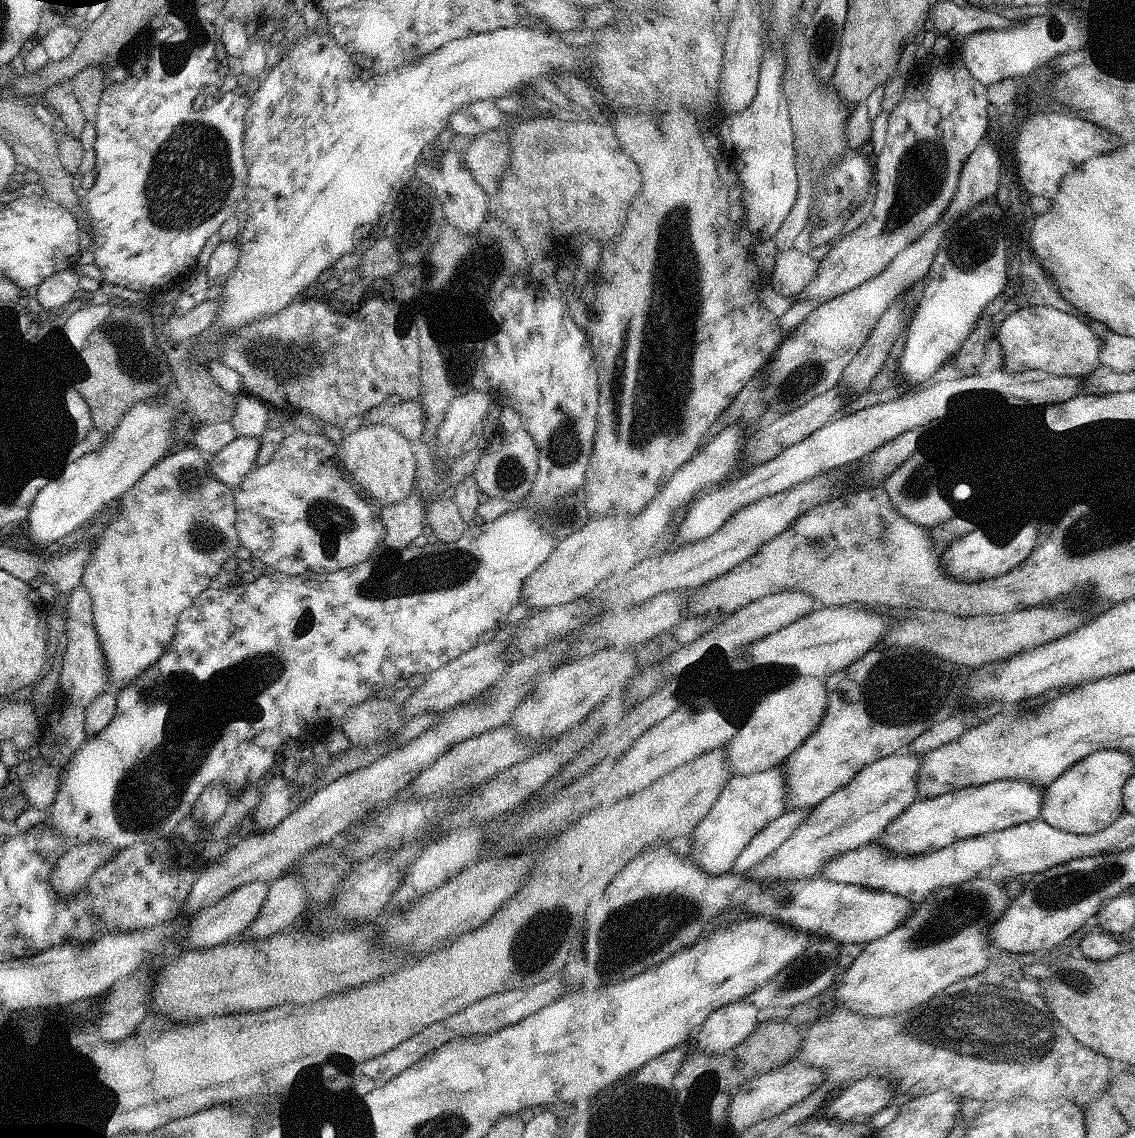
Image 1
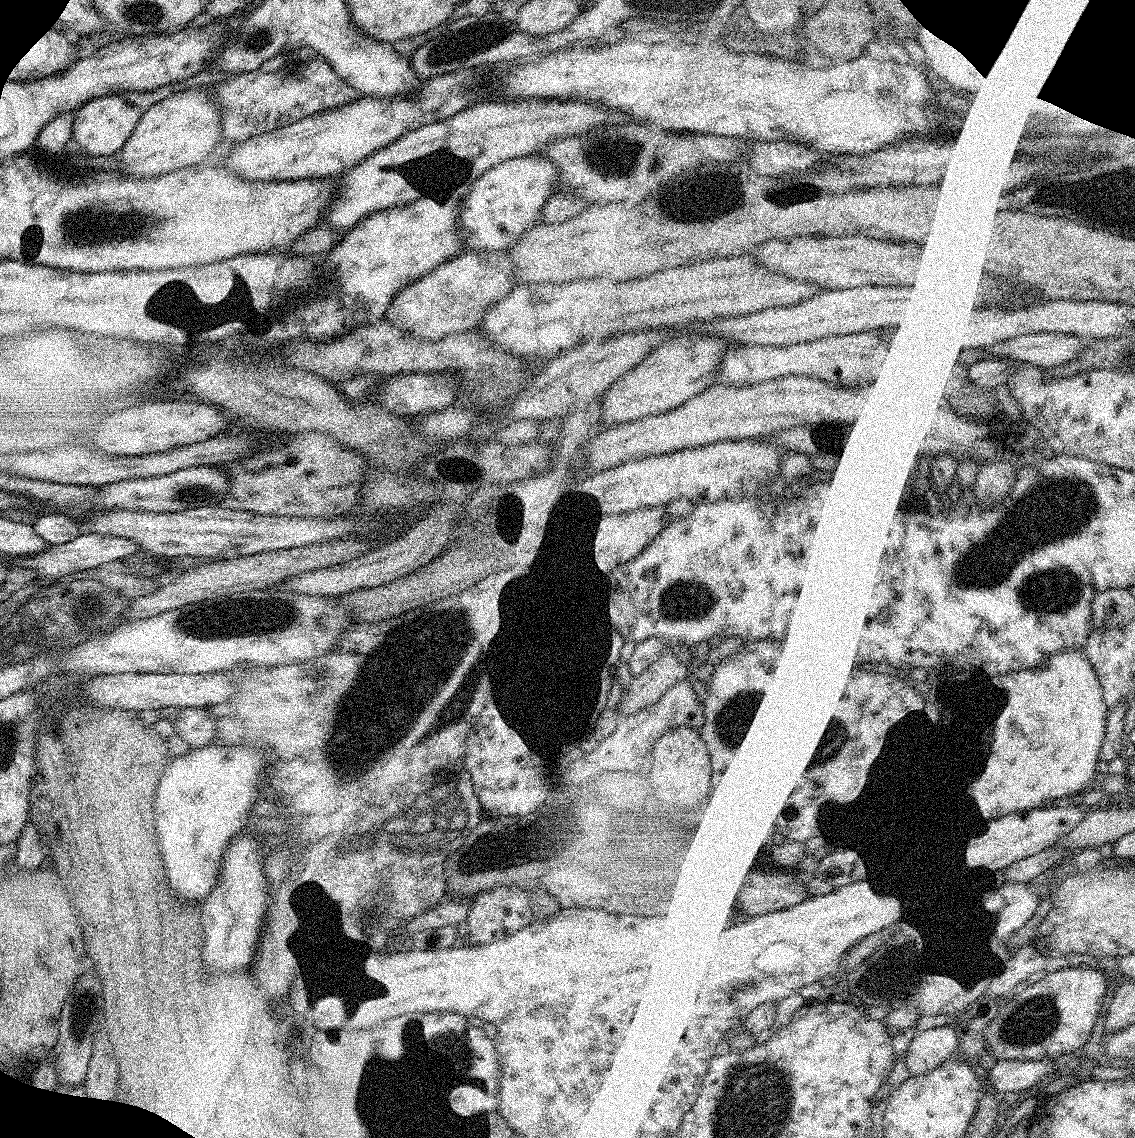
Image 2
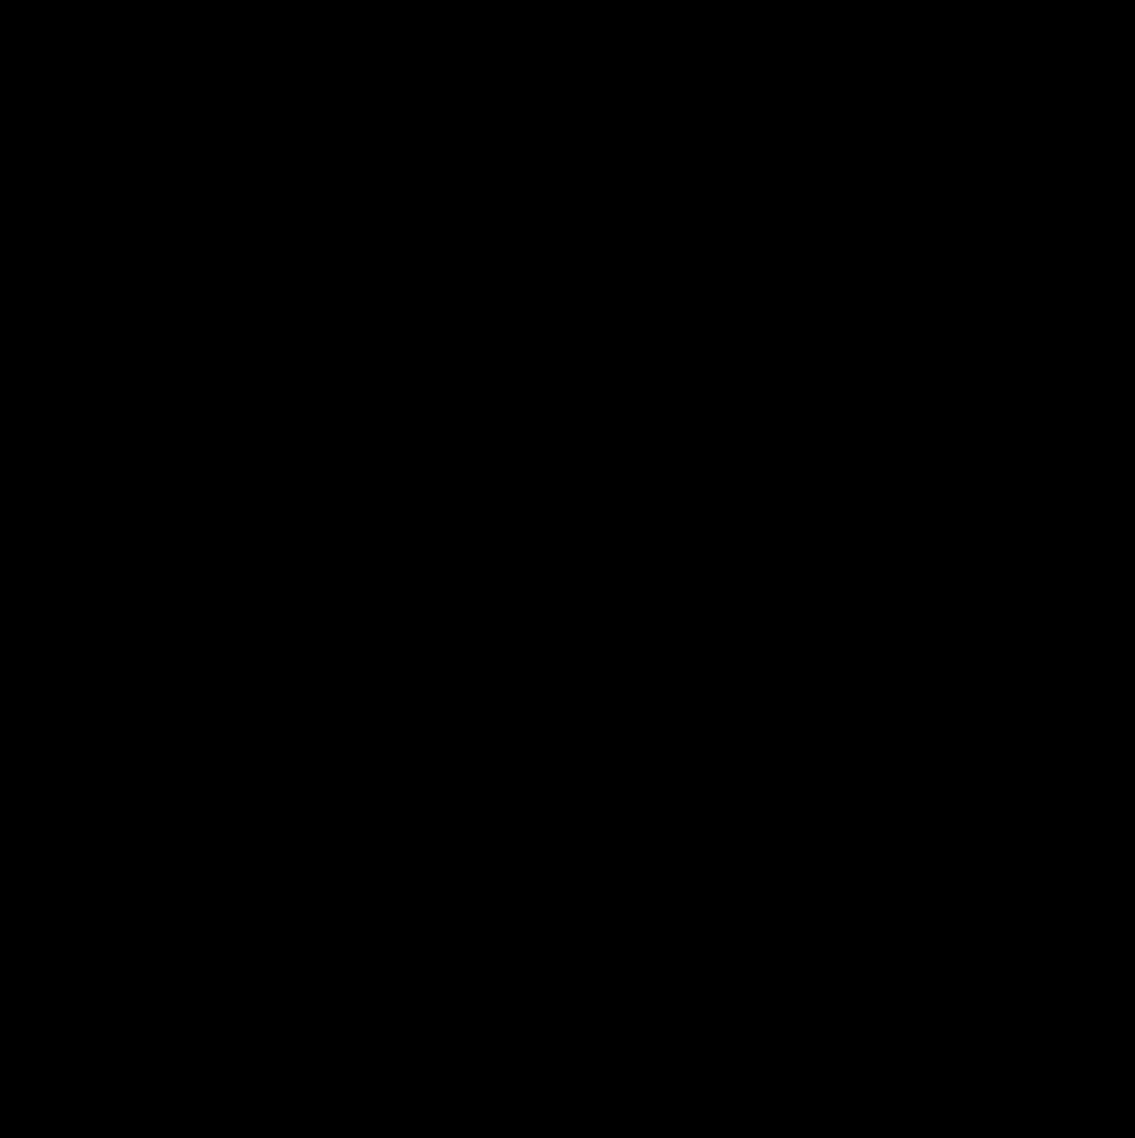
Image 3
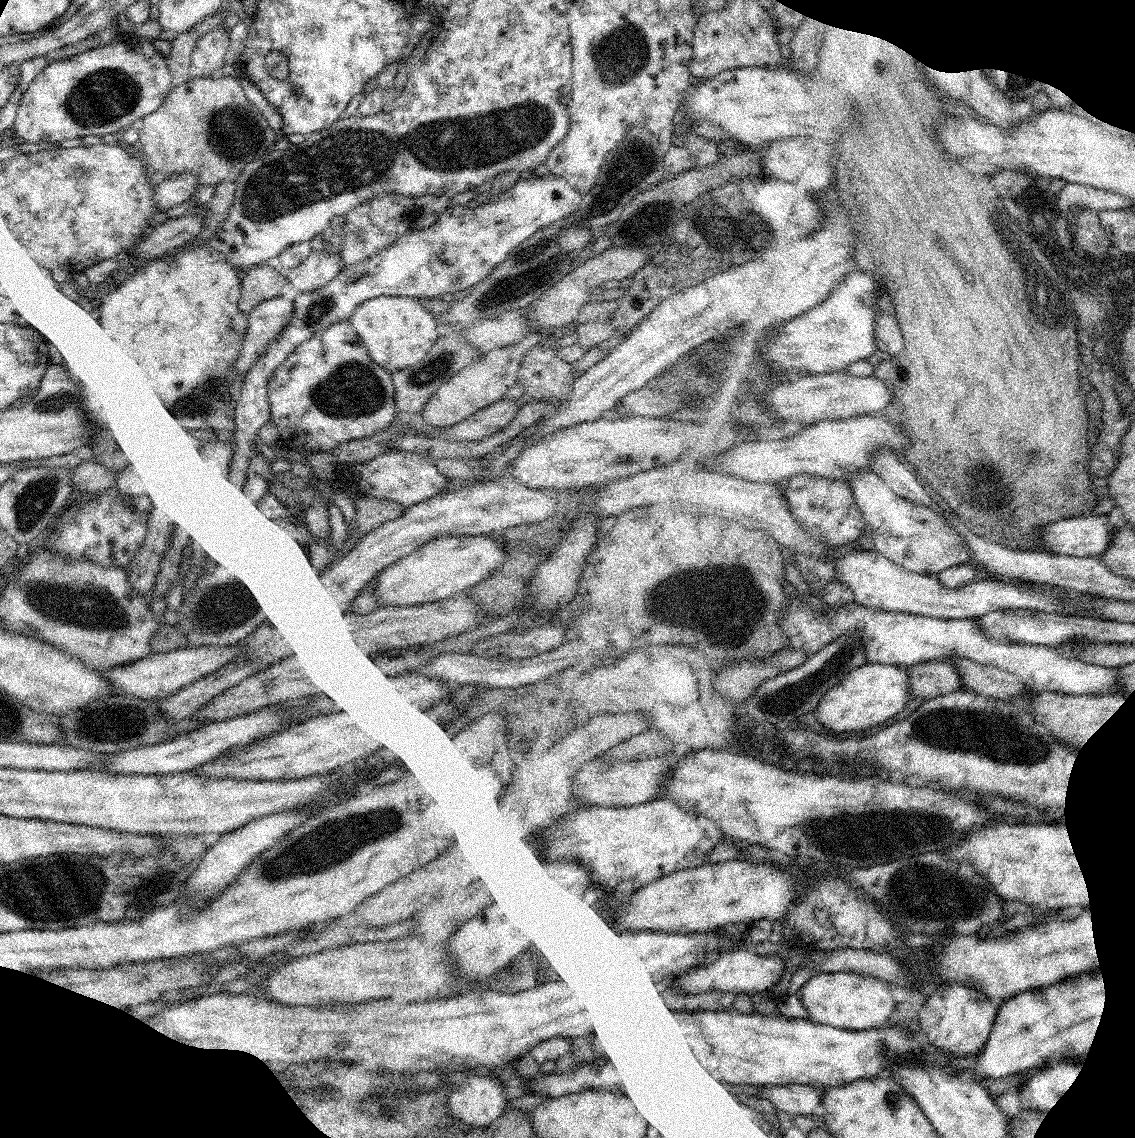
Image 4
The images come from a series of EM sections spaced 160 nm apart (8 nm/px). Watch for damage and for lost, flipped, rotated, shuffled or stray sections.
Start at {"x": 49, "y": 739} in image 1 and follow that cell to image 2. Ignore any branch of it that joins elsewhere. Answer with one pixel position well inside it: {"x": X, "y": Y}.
{"x": 1119, "y": 661}

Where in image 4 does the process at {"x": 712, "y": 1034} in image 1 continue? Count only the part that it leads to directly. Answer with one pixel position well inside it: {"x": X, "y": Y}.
{"x": 480, "y": 1099}

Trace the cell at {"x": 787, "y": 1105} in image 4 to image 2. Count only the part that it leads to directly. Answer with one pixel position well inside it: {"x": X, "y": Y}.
{"x": 222, "y": 3}

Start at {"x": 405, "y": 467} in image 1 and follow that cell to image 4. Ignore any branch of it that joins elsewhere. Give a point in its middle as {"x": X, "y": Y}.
{"x": 395, "y": 329}

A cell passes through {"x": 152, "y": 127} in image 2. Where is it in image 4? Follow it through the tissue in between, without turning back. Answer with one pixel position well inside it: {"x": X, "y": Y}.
{"x": 847, "y": 1001}

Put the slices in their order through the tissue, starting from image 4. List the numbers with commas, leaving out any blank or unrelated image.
4, 2, 1

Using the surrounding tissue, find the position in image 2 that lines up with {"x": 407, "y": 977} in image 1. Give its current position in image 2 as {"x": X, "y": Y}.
{"x": 854, "y": 232}

